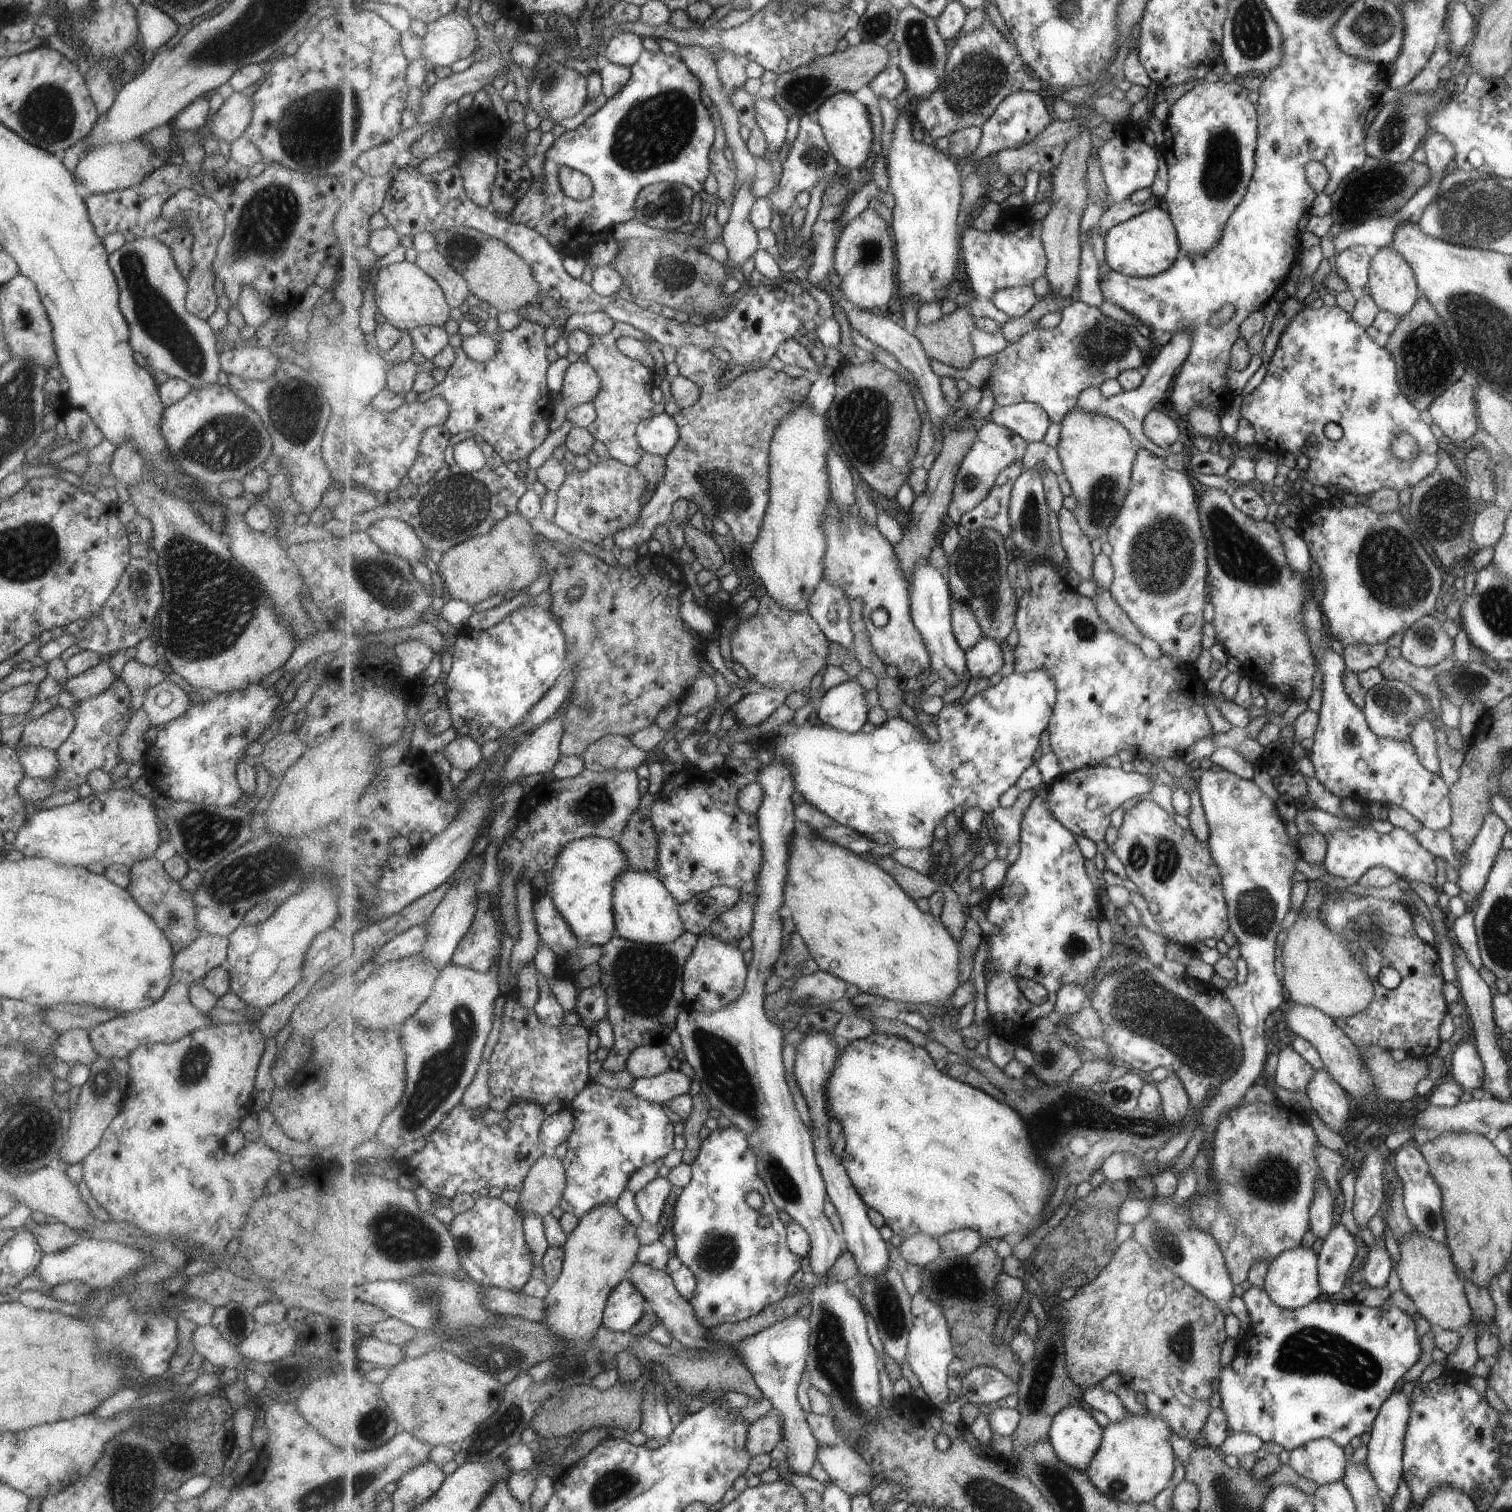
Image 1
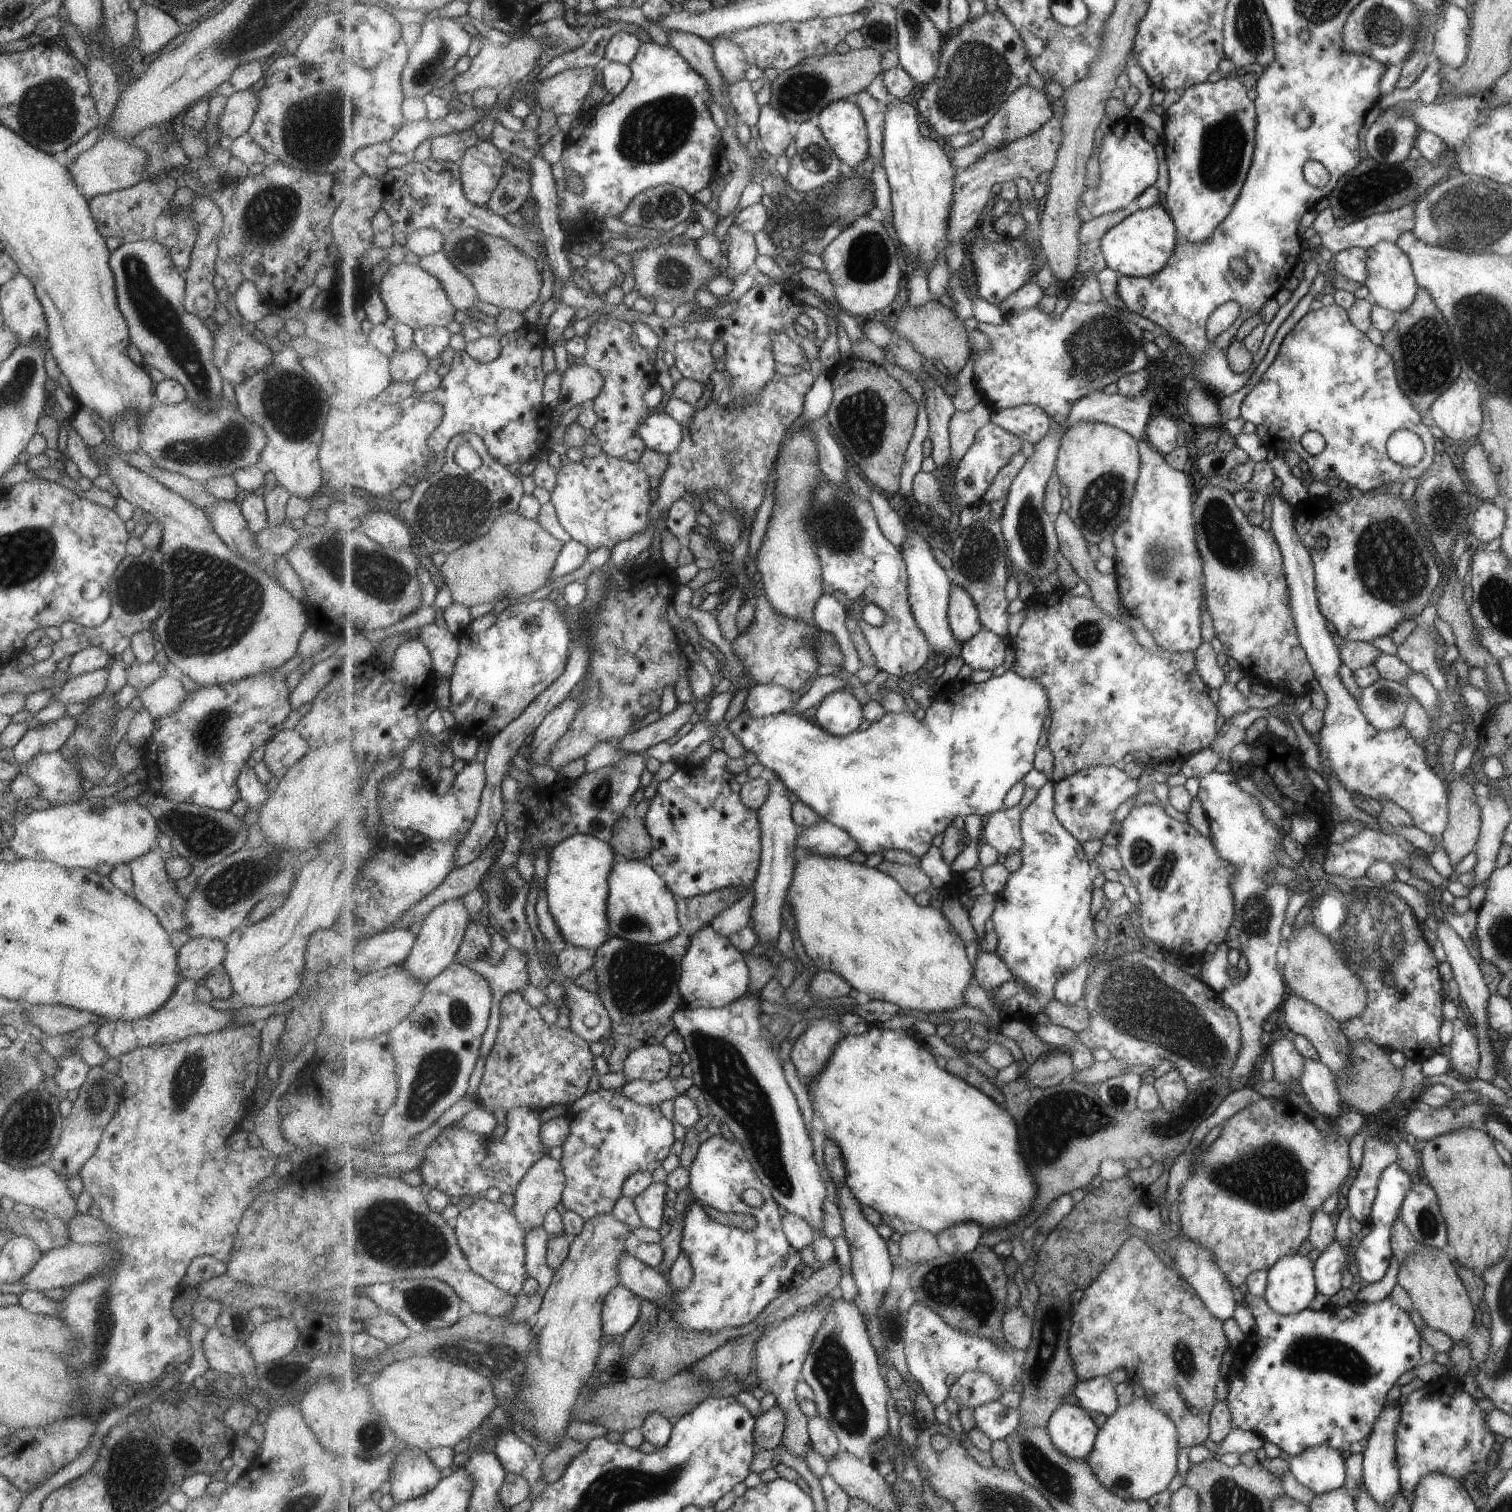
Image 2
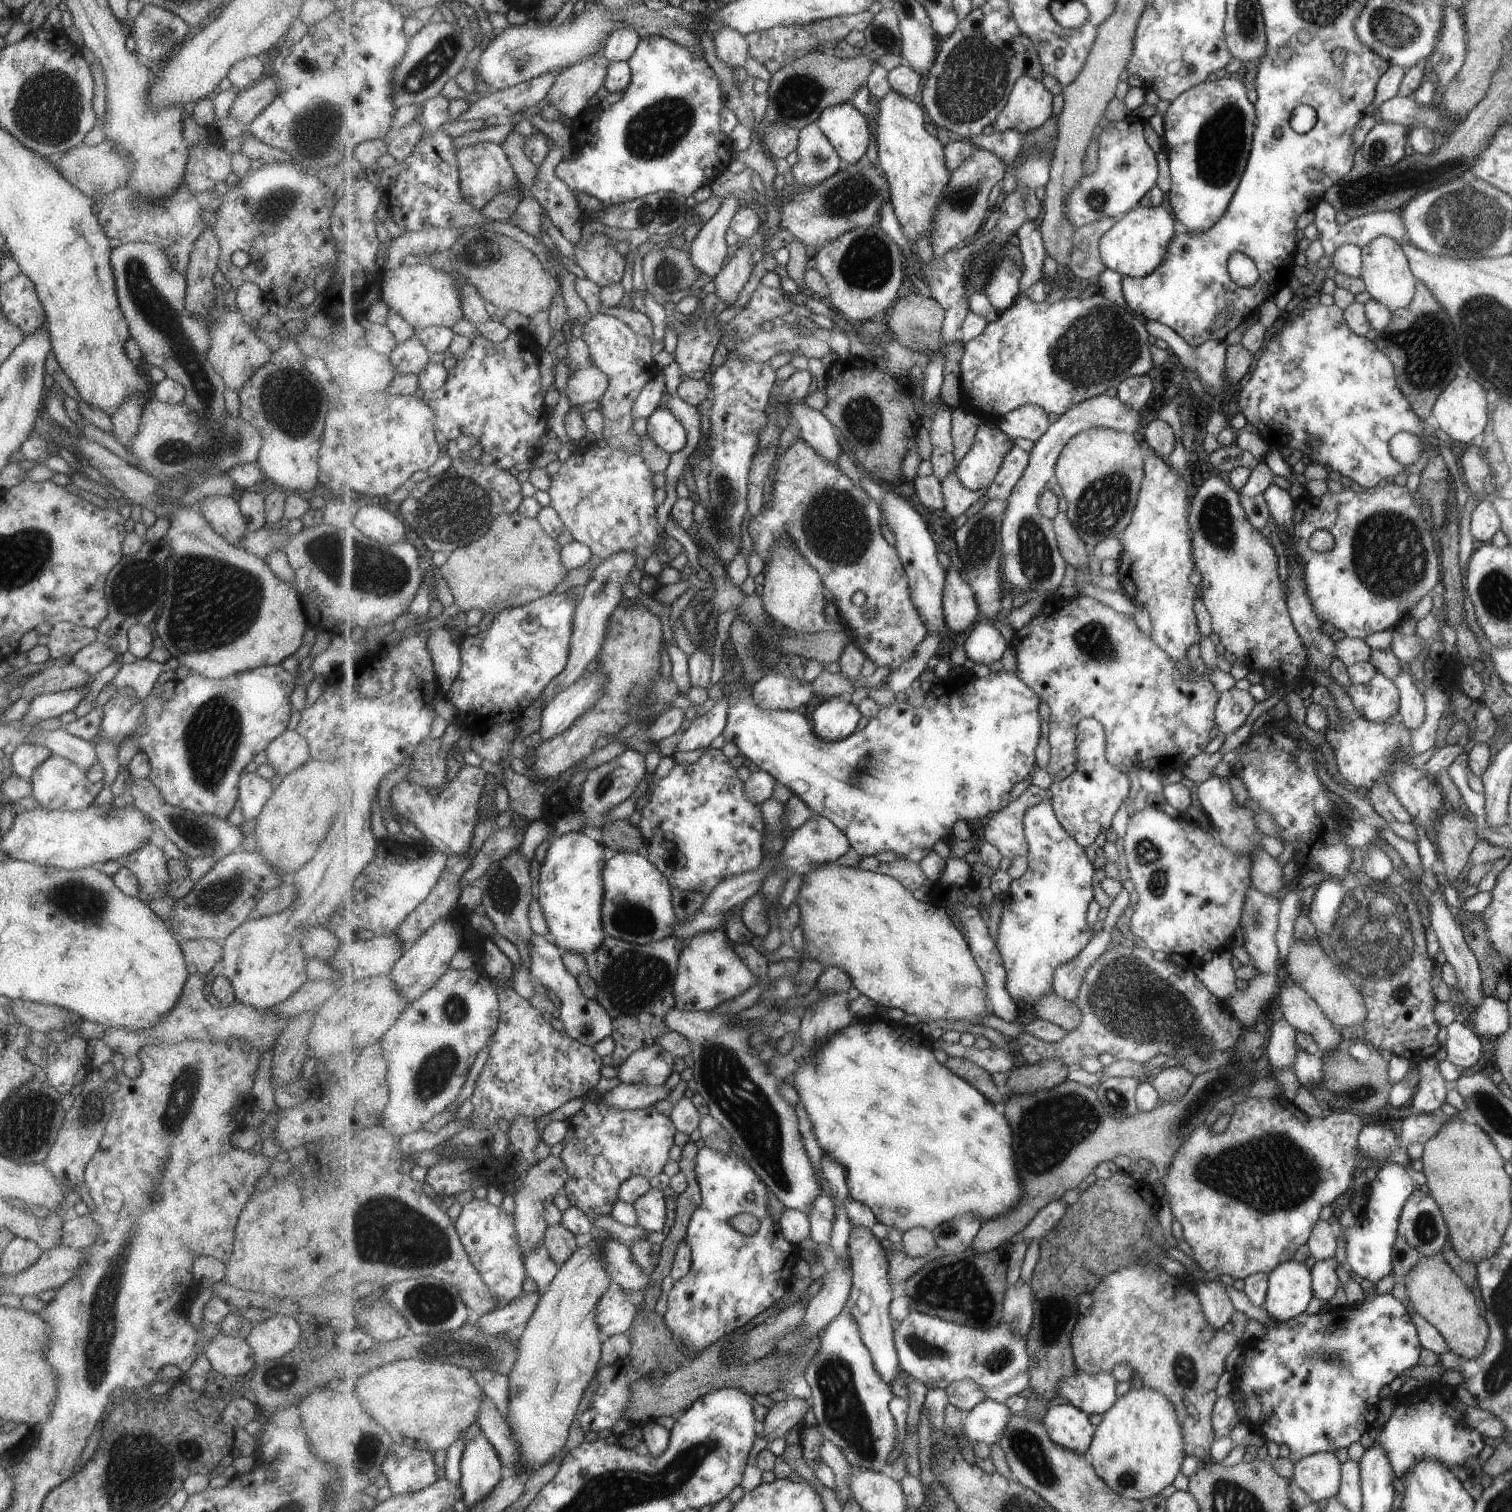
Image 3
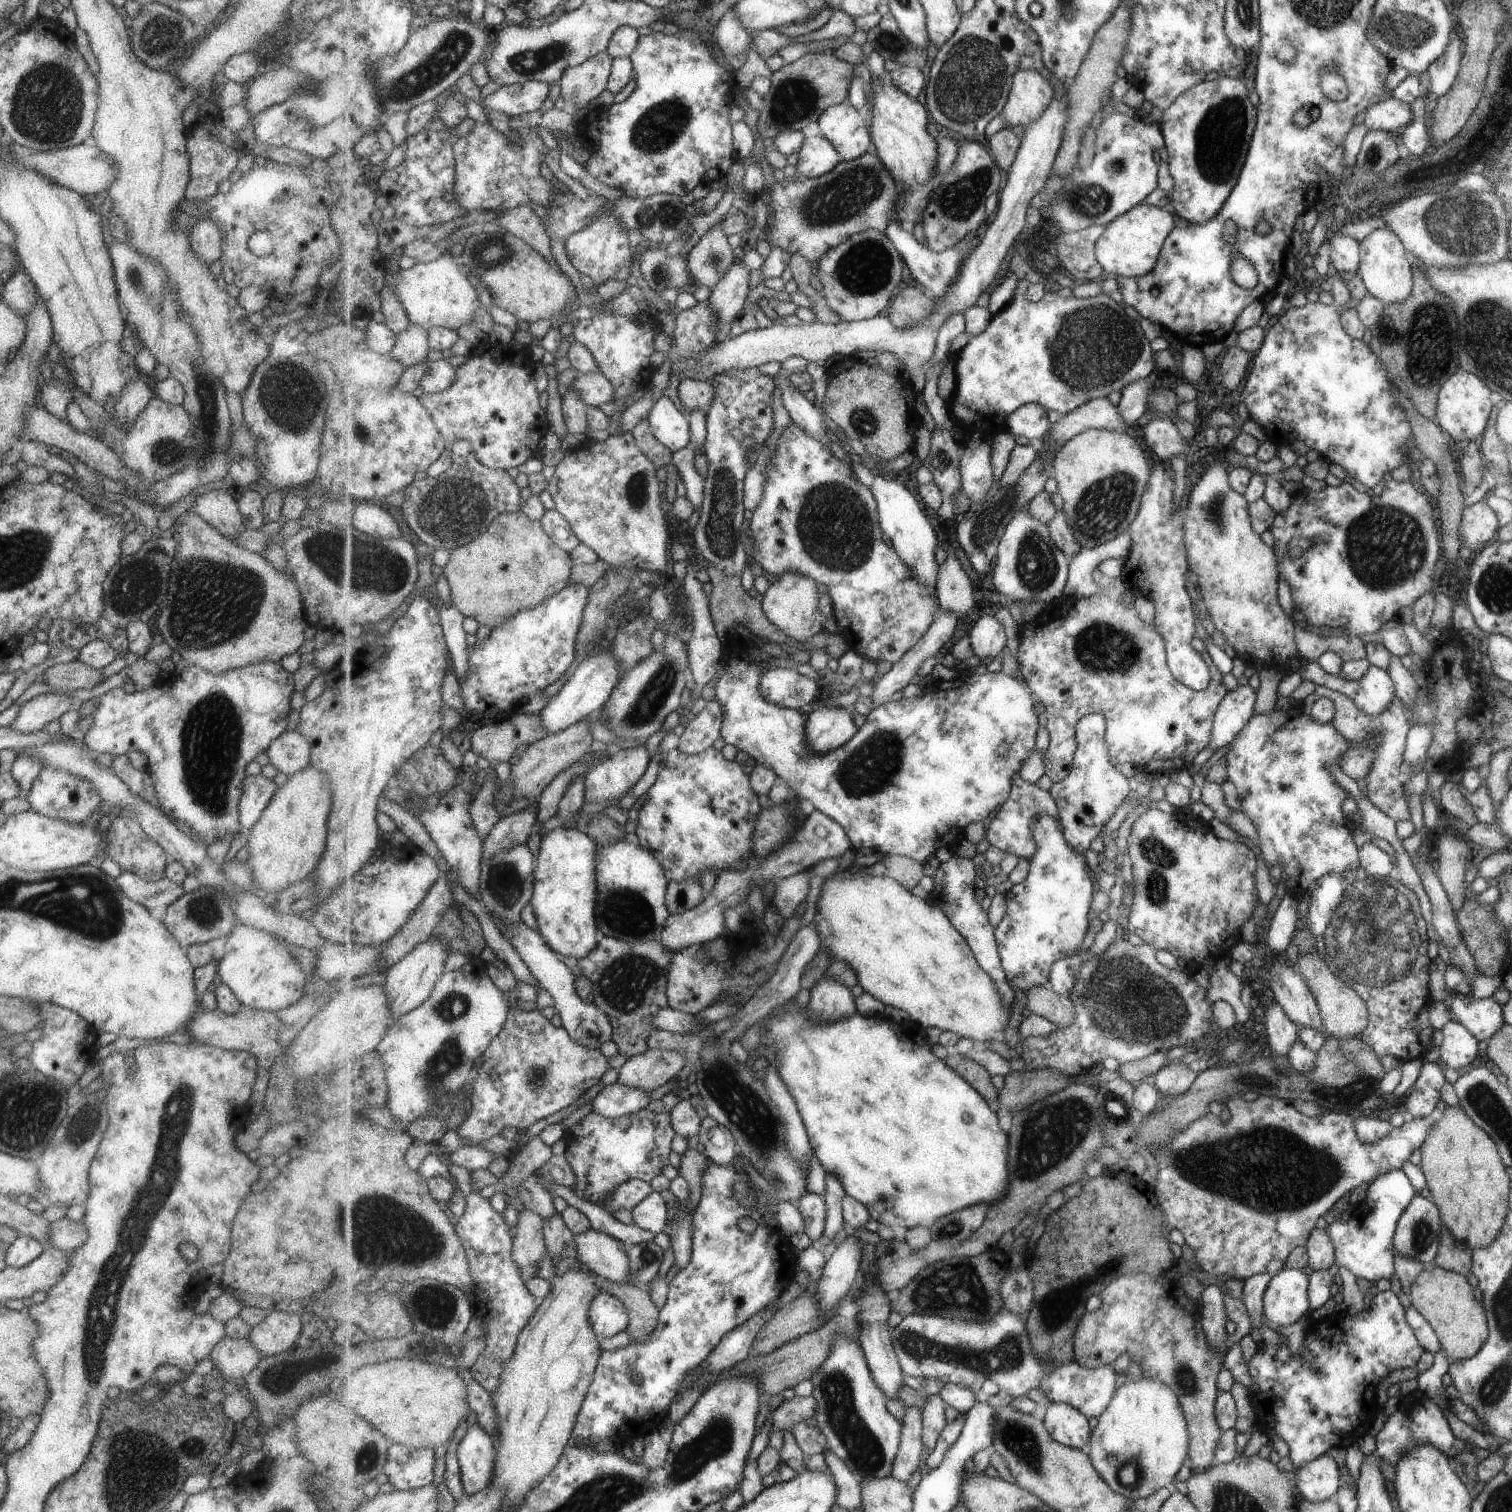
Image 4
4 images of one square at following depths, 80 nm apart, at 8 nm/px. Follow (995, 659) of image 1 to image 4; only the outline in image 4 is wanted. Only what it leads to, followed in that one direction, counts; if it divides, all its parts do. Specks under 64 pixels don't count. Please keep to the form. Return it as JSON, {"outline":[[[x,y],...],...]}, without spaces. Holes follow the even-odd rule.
{"outline":[[[993,615],[981,617],[973,626],[969,639],[971,650],[981,661],[1002,655],[1007,646],[1007,630]]]}

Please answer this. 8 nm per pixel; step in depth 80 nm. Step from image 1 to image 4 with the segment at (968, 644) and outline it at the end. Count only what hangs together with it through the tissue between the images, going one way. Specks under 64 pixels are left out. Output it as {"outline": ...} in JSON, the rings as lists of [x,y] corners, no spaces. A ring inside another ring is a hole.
{"outline":[[[953,550],[940,565],[936,596],[943,611],[954,613],[959,619],[975,610],[975,590]]]}

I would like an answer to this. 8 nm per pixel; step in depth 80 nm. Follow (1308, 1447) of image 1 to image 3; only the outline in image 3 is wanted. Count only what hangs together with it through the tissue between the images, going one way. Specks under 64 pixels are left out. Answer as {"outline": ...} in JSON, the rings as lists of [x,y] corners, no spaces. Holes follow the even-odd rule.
{"outline":[[[1321,1451],[1304,1456],[1293,1464],[1291,1479],[1311,1501],[1318,1501],[1336,1494],[1340,1472],[1335,1454]]]}

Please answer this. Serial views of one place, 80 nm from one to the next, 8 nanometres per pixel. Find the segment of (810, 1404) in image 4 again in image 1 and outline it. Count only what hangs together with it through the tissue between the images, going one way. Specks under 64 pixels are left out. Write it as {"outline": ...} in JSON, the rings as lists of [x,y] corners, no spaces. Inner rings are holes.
{"outline":[[[777,1412],[761,1416],[748,1430],[746,1449],[751,1456],[769,1453],[773,1448],[780,1448],[781,1444],[781,1424],[779,1424]]]}

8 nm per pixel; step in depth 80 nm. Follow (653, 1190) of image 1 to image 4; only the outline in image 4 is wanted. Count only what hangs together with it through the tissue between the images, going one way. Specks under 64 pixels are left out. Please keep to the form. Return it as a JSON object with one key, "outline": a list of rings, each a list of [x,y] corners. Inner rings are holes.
{"outline":[[[653,1191],[634,1208],[634,1219],[641,1228],[658,1235],[667,1226],[667,1210],[661,1191]]]}

